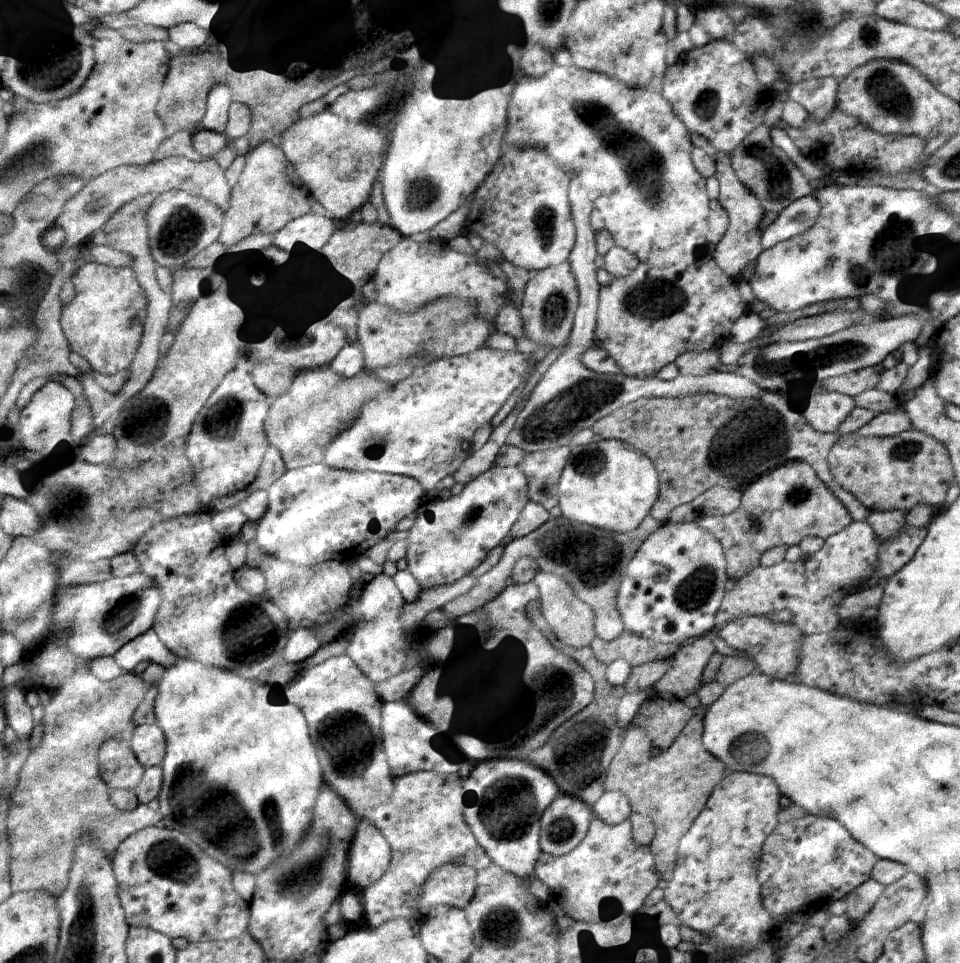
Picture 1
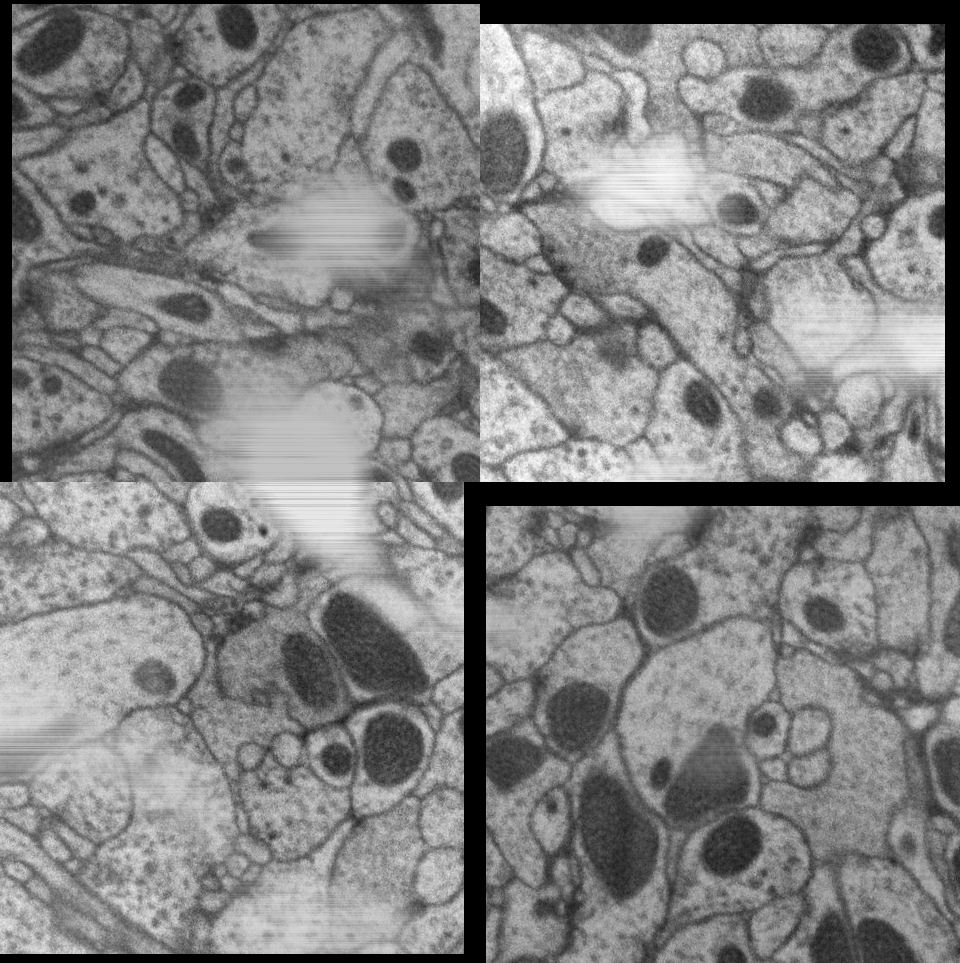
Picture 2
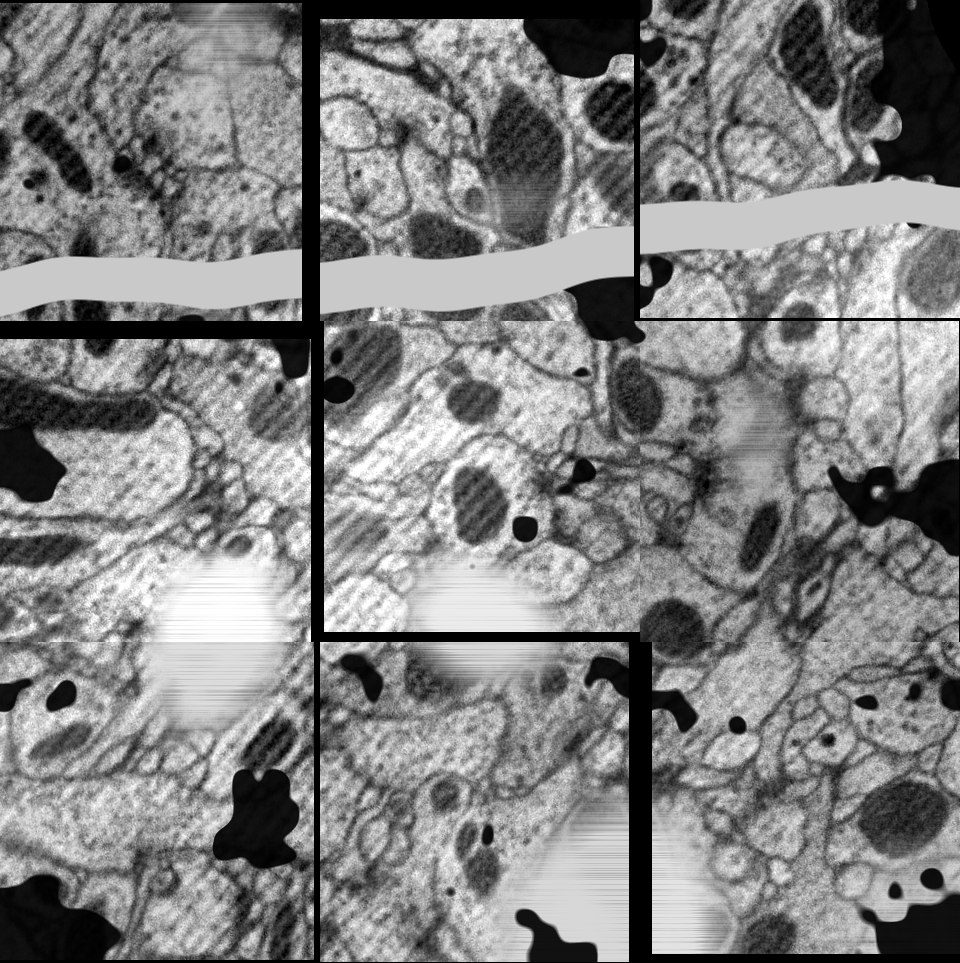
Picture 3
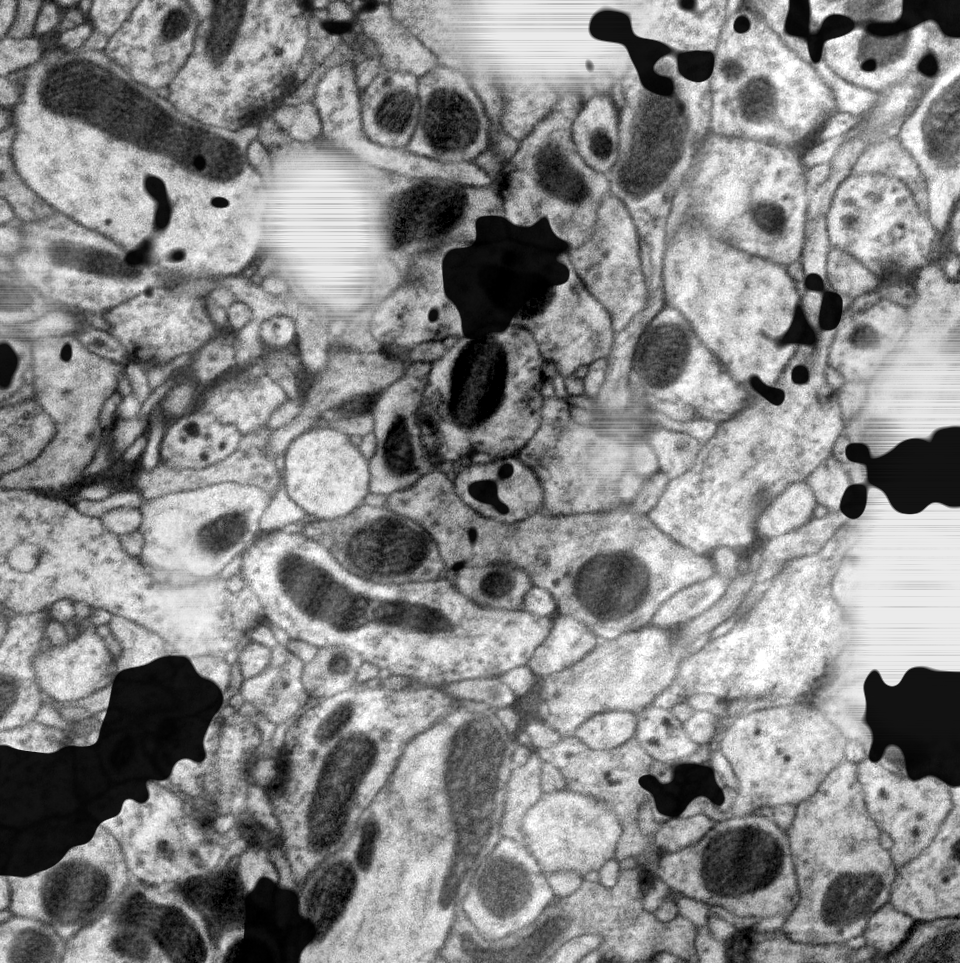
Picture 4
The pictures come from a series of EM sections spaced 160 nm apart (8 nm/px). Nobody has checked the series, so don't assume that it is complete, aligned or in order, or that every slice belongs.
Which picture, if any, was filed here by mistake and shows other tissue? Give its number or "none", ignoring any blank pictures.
none

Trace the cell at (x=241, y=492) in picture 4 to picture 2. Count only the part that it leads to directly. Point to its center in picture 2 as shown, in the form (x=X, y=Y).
(x=171, y=304)

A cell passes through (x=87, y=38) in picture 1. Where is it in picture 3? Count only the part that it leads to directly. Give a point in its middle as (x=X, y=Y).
(x=911, y=820)

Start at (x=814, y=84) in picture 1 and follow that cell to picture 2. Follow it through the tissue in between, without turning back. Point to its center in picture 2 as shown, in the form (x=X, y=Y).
(x=130, y=88)

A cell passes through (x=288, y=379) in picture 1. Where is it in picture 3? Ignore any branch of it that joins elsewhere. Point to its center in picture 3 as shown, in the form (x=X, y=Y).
(x=729, y=626)

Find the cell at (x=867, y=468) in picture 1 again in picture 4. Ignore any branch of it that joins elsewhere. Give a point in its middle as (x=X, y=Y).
(x=12, y=436)

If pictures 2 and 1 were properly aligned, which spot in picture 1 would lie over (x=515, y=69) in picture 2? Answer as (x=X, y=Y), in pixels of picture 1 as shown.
(x=414, y=96)

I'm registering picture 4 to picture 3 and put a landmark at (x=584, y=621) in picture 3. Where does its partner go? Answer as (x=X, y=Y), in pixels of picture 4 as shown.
(x=529, y=551)

